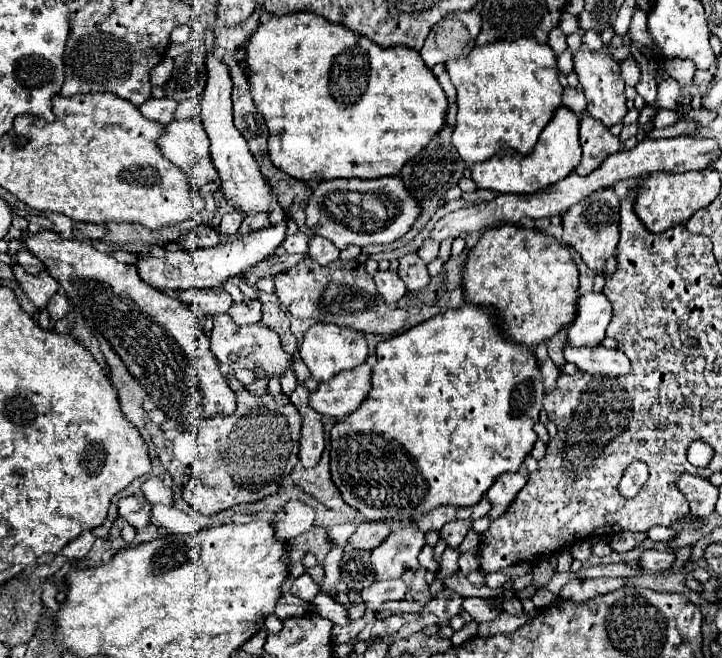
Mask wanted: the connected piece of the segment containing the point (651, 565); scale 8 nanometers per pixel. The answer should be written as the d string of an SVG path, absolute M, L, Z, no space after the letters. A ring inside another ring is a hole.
M644 551L640 557L640 563L644 569L664 571L664 569L674 567L676 555L674 555L674 551Z

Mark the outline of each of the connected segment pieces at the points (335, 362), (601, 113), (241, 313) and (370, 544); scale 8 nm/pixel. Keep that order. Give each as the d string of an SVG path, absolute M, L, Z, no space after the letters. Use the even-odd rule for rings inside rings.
M316 323L304 335L304 341L300 345L300 357L302 357L304 365L310 369L310 375L318 383L322 383L322 381L332 379L336 373L340 373L344 369L354 369L360 363L364 363L368 357L368 345L360 331L354 331L348 327L338 327L332 323Z
M578 51L574 55L574 71L578 75L578 81L582 85L582 91L588 101L588 113L602 121L608 129L616 123L622 123L622 119L628 113L626 107L626 95L624 95L624 81L618 71L618 63L608 57L604 51Z
M246 299L240 305L232 305L232 311L228 311L228 315L232 317L232 321L236 321L238 325L248 325L248 323L258 323L262 319L262 311L260 311L262 303L258 299Z
M366 521L362 523L354 535L350 537L350 543L358 549L366 549L366 551L372 551L376 549L386 537L390 535L390 527L388 523L384 521Z

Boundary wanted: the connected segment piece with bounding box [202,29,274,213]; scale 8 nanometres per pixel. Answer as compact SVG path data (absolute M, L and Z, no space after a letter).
M206 29L206 37L204 37L204 45L206 45L206 89L204 89L204 97L202 97L202 123L204 129L210 137L210 157L214 161L214 167L220 175L220 189L224 191L226 199L236 207L236 209L244 209L244 213L258 213L258 211L268 211L272 197L270 185L264 179L264 175L260 173L258 161L252 157L246 139L242 137L242 133L234 127L234 117L232 117L232 79L230 79L230 69L226 63L222 63L222 59L214 57L212 49L216 45L216 35L212 29Z

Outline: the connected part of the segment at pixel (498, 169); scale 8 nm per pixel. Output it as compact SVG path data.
M560 105L552 121L540 133L540 141L536 143L536 149L532 153L520 155L516 151L508 151L508 153L500 153L500 157L494 155L472 167L472 179L478 187L492 189L498 193L534 193L546 189L548 185L570 175L572 169L576 169L576 165L580 163L582 147L580 147L578 131L580 131L578 115L568 107Z

